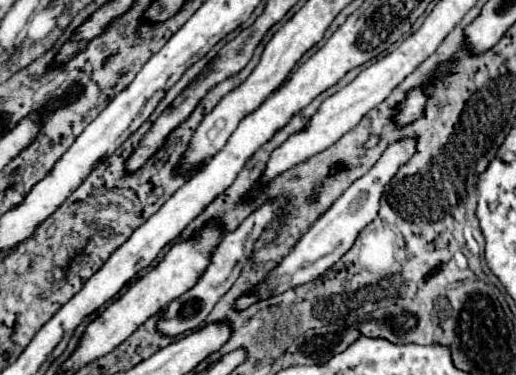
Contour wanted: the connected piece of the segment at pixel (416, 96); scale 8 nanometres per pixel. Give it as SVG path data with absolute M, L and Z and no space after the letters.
M423 89L411 91L409 97L407 97L407 101L405 101L405 105L401 105L401 111L399 111L399 115L395 117L395 121L401 123L401 125L411 123L413 119L421 117L423 105L425 105L425 93L423 93Z

